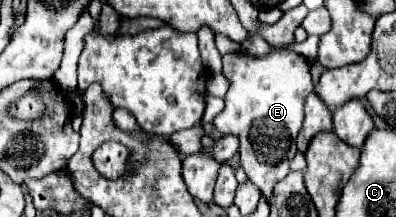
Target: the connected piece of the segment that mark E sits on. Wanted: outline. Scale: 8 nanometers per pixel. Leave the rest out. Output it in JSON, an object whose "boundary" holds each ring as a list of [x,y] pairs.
{"boundary":[[[274,50],[266,58],[254,58],[246,52],[232,52],[222,56],[224,68],[222,74],[228,78],[230,88],[224,96],[224,110],[214,118],[216,130],[220,130],[224,136],[234,134],[240,140],[238,154],[242,156],[242,166],[246,170],[246,176],[252,178],[252,182],[270,198],[272,188],[278,180],[282,180],[290,172],[290,160],[296,154],[296,136],[302,126],[304,118],[304,98],[314,90],[312,76],[308,62],[302,54],[298,52],[284,52],[284,50]]]}

